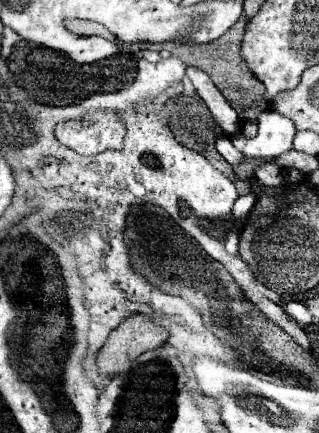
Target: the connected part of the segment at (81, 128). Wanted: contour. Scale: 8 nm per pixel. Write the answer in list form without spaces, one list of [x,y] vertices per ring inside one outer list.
[[[96,112],[80,122],[60,124],[56,138],[84,156],[94,156],[108,148],[122,148],[124,124],[112,112]]]

